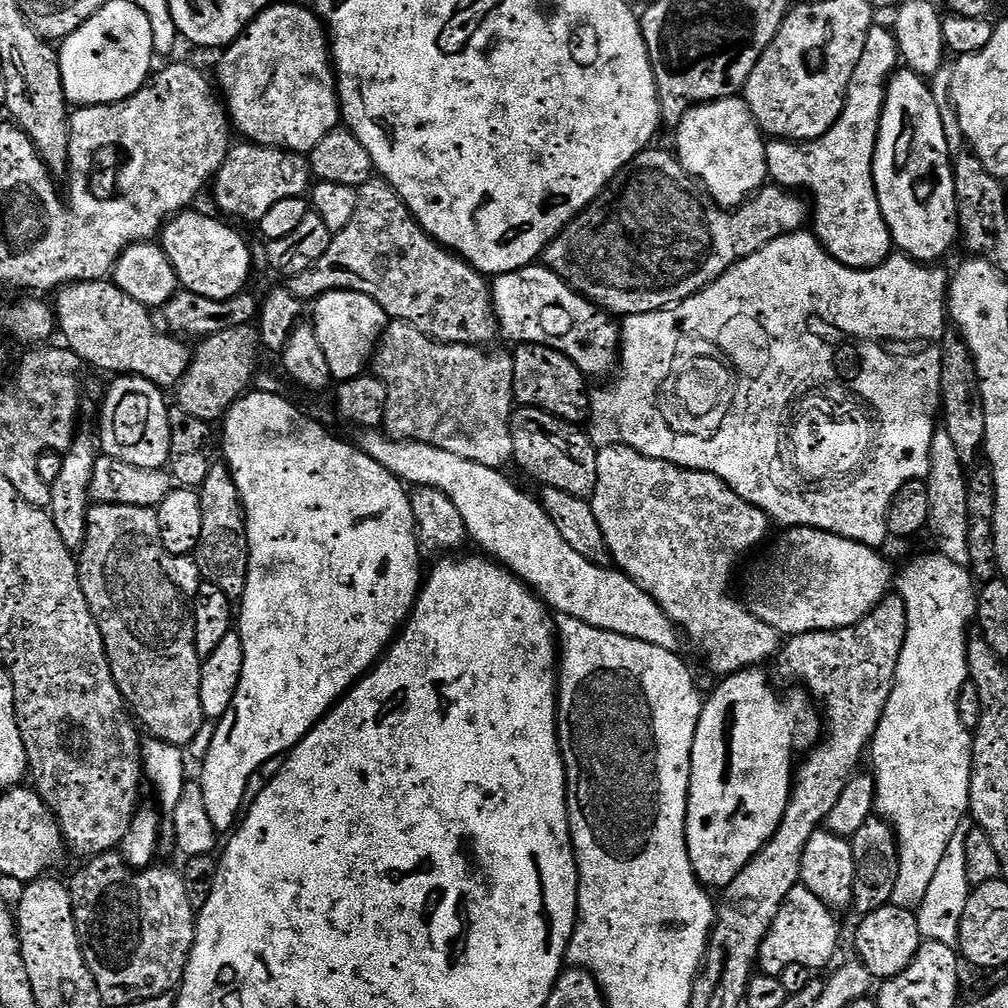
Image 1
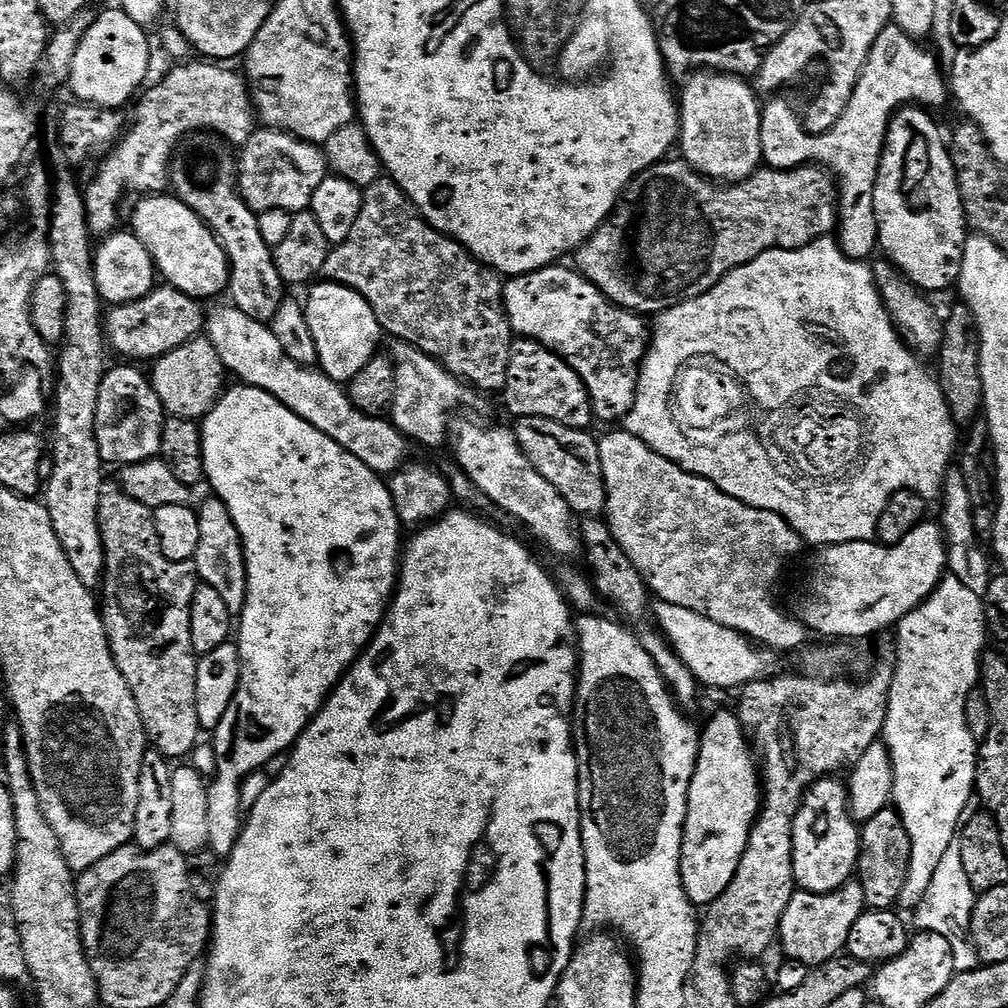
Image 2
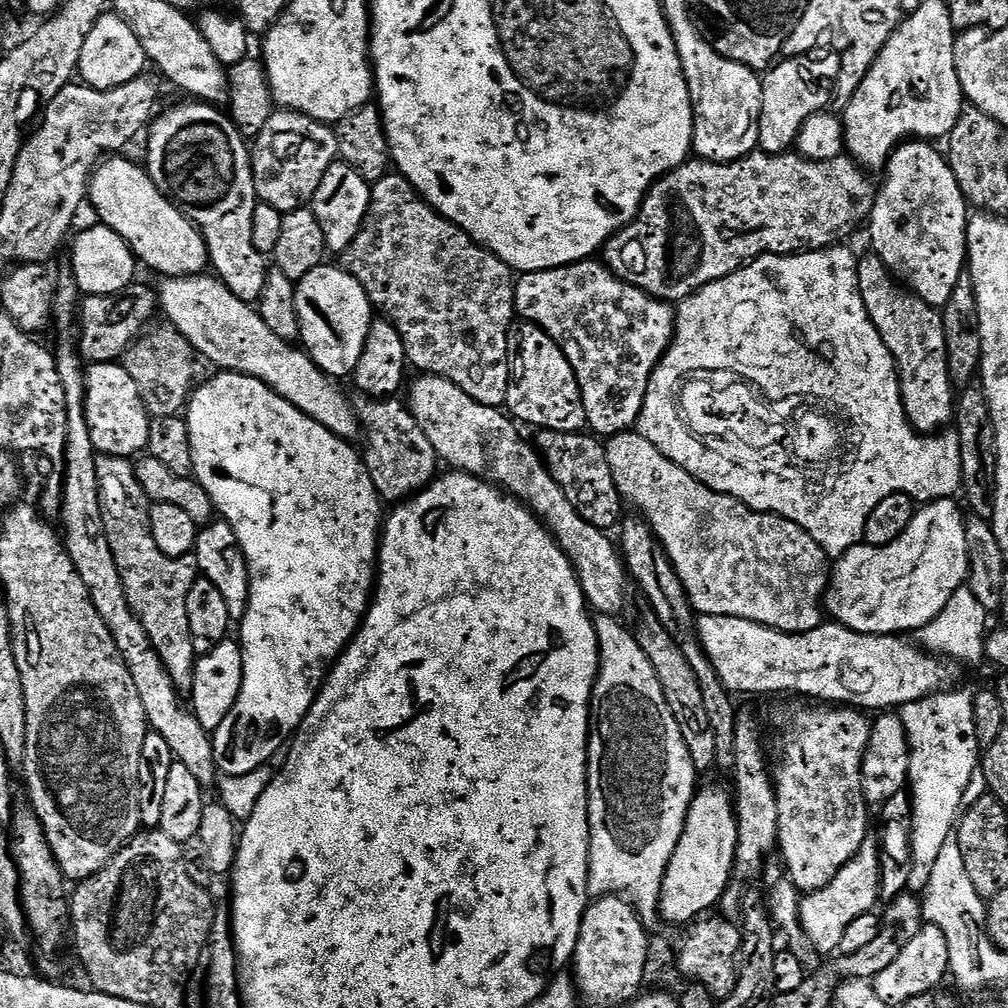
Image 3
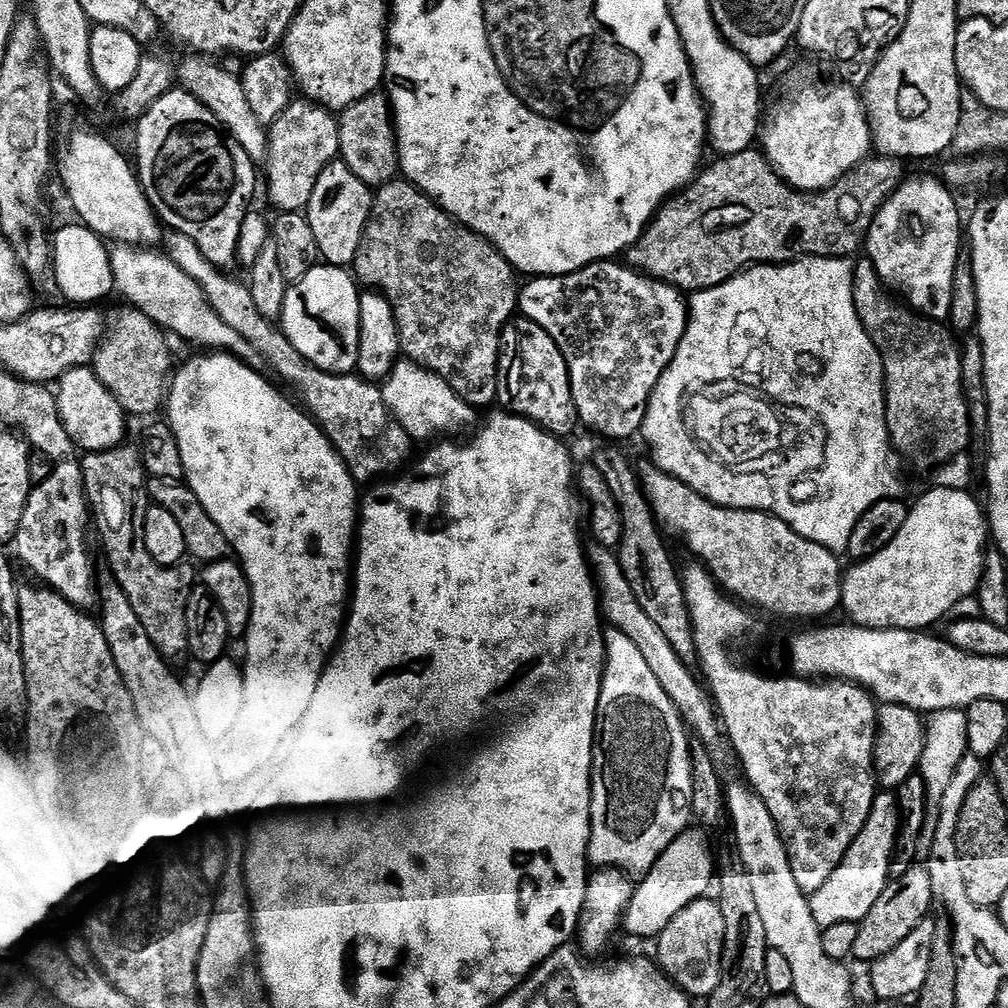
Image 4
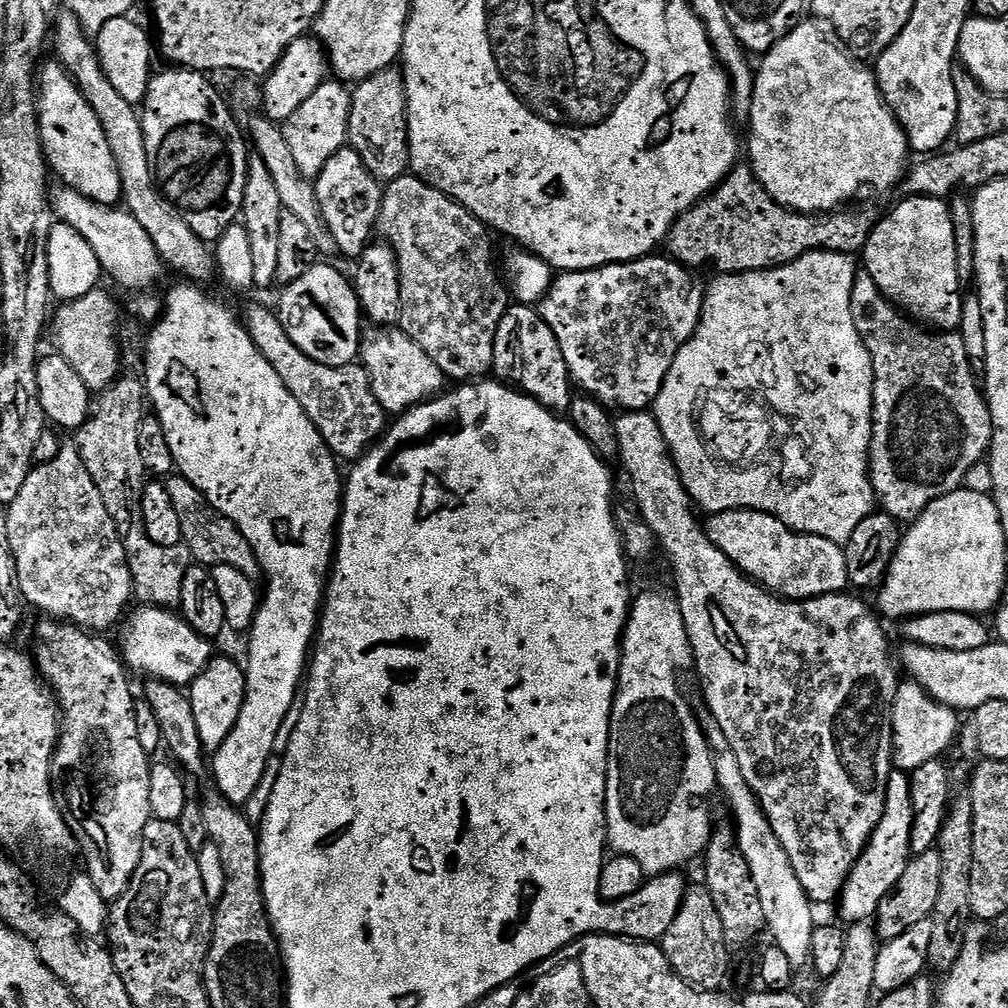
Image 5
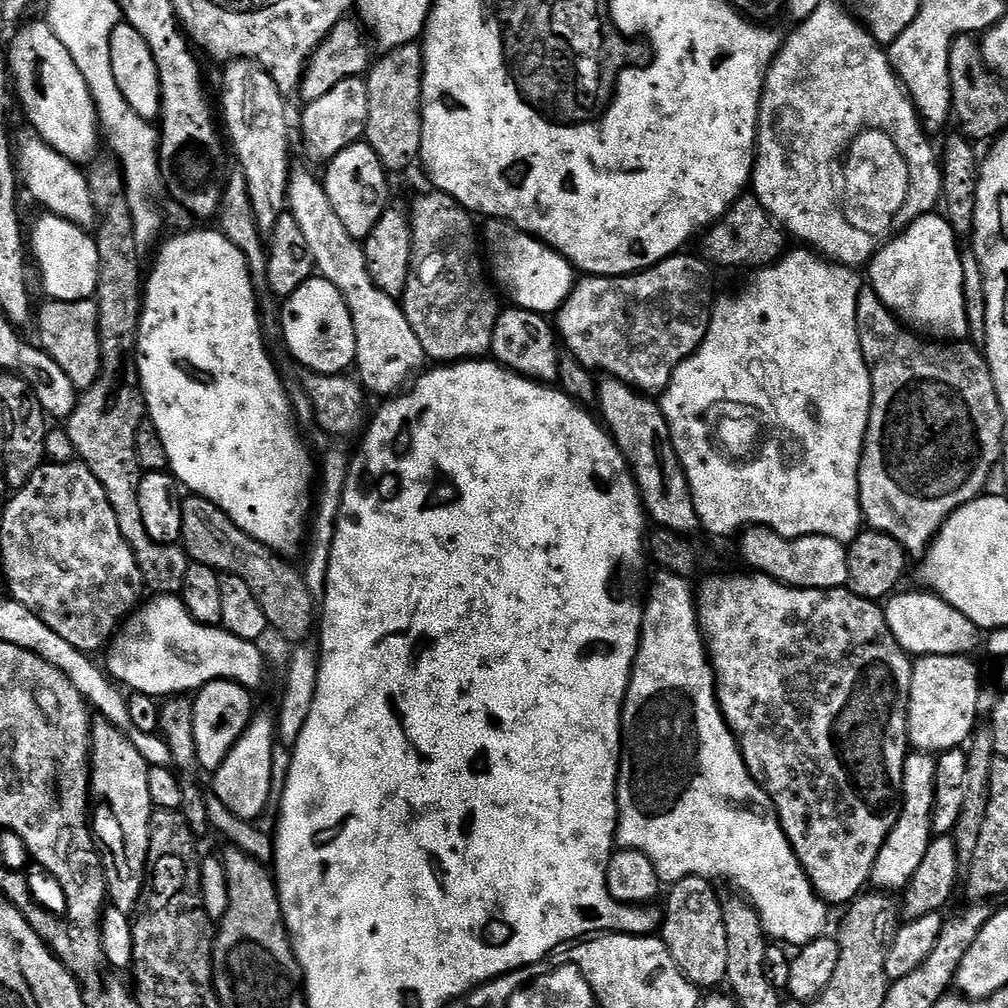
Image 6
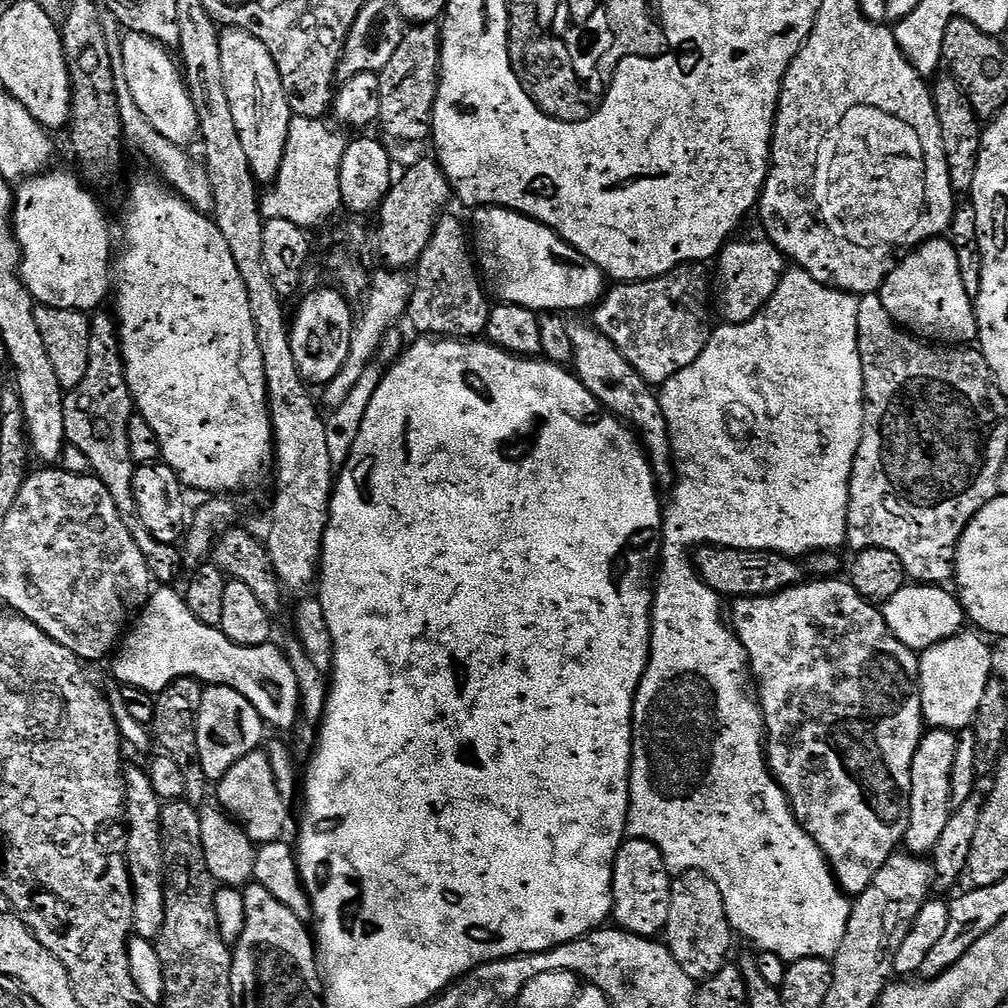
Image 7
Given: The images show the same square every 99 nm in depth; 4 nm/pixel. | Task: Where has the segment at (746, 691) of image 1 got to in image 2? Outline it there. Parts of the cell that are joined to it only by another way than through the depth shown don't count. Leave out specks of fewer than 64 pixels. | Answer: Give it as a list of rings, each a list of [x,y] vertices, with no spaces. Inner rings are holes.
[[[735,711],[720,712],[700,732],[700,752],[696,755],[696,769],[688,791],[688,813],[684,823],[684,845],[680,855],[680,873],[684,891],[692,899],[693,905],[707,906],[730,886],[738,862],[746,850],[752,828],[762,807],[762,772],[757,757],[750,747],[749,737],[740,727],[740,717]]]

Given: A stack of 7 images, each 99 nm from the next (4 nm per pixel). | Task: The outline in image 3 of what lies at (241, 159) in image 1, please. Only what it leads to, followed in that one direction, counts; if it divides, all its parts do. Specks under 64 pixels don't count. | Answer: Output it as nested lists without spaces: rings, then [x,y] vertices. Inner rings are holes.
[[[287,110],[273,111],[270,122],[254,138],[250,151],[256,199],[274,206],[281,214],[311,205],[318,186],[322,186],[322,174],[337,163],[340,155],[338,138],[329,125]]]

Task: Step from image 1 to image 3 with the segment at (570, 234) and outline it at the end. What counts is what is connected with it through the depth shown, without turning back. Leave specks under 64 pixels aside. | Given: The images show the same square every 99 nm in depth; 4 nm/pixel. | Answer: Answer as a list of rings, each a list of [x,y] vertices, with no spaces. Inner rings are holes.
[[[757,150],[751,152],[749,156],[744,156],[741,160],[735,160],[729,164],[715,164],[713,160],[689,158],[685,164],[678,166],[673,172],[667,172],[662,179],[652,185],[651,190],[644,196],[644,201],[635,220],[626,225],[622,231],[615,232],[609,238],[608,243],[604,245],[602,260],[619,280],[625,280],[630,286],[650,294],[655,300],[679,302],[686,299],[687,296],[695,296],[710,282],[734,274],[739,268],[743,268],[745,264],[758,259],[759,256],[790,256],[798,252],[819,252],[822,248],[831,248],[847,241],[844,239],[860,223],[861,227],[872,215],[872,207],[876,201],[878,188],[875,183],[872,185],[871,179],[873,180],[873,177],[847,154],[841,154],[829,160],[808,160],[799,154],[771,156],[769,152]]]

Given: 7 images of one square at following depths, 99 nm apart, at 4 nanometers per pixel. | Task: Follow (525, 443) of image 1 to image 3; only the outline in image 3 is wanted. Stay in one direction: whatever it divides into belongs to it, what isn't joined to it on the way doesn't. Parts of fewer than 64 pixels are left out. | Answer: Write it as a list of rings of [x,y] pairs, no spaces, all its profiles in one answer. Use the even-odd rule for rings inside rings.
[[[540,430],[535,435],[535,447],[543,457],[548,472],[565,492],[566,498],[573,503],[578,514],[595,527],[603,530],[611,530],[612,527],[615,529],[622,520],[622,501],[614,482],[614,474],[610,470],[610,462],[606,458],[605,445],[595,435],[584,432]]]

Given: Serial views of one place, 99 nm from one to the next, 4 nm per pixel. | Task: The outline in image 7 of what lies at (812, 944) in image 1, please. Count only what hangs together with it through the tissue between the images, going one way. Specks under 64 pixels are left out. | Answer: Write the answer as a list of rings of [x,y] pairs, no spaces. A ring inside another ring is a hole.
[[[947,728],[925,731],[912,763],[912,793],[910,794],[910,818],[902,844],[909,853],[928,854],[942,838],[951,806],[951,780],[955,768],[957,733]]]

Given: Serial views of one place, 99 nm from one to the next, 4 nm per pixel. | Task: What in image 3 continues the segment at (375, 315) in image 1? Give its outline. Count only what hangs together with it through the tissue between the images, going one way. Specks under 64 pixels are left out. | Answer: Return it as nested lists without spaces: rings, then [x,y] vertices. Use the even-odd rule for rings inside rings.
[[[325,262],[310,270],[310,274],[306,274],[306,278],[295,285],[300,323],[298,340],[303,351],[327,376],[348,378],[358,366],[358,358],[362,358],[366,334],[374,319],[374,309],[359,282],[349,272],[345,272],[343,267],[331,268],[330,264]]]

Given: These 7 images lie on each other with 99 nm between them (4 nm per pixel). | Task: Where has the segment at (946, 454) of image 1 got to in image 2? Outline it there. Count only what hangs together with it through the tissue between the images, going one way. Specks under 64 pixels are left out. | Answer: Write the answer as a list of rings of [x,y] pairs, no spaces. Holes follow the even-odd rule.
[[[958,466],[949,468],[948,473],[944,476],[944,491],[939,504],[938,523],[944,529],[944,540],[948,545],[947,571],[954,578],[965,583],[970,590],[974,590],[974,594],[984,596],[994,575],[994,569],[992,569],[994,560],[987,547],[980,548],[982,537],[974,526],[974,510],[970,502],[970,490],[966,490],[966,478]]]

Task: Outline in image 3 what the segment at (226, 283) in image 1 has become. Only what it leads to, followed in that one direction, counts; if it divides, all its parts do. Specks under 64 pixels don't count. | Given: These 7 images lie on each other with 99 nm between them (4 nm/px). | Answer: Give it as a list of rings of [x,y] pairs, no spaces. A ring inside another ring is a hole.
[[[108,158],[103,161],[92,173],[90,204],[96,207],[99,223],[104,224],[110,230],[114,230],[128,243],[131,255],[136,255],[148,268],[161,272],[161,277],[170,276],[199,276],[207,273],[210,268],[208,259],[208,247],[204,241],[204,235],[198,231],[195,224],[184,215],[184,211],[167,196],[163,196],[154,186],[154,182],[148,177],[147,171],[128,160],[116,160],[120,158]]]

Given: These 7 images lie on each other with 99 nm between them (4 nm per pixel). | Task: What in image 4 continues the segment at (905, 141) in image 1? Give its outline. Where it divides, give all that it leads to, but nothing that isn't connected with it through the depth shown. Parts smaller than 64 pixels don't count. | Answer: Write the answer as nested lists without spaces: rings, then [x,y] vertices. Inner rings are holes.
[[[920,176],[917,180],[905,179],[900,189],[893,192],[890,199],[880,207],[880,213],[874,218],[866,241],[867,259],[872,261],[885,285],[893,293],[903,297],[920,315],[928,317],[929,320],[941,322],[947,321],[952,315],[955,270],[962,255],[960,208],[952,196],[955,196],[953,189],[949,188],[943,179],[931,180],[928,176]]]

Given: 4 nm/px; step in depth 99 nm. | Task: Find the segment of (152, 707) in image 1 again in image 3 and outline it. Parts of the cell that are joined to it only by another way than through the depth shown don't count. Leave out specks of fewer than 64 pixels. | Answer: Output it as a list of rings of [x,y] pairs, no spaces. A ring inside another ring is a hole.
[[[150,510],[138,512],[140,516],[136,518],[130,528],[146,528],[146,532],[114,532],[112,520],[108,520],[106,526],[106,538],[110,538],[110,550],[114,550],[114,562],[118,562],[118,574],[122,574],[122,586],[126,590],[126,598],[130,602],[130,608],[142,622],[143,628],[147,630],[152,645],[155,646],[160,660],[167,666],[178,692],[182,694],[191,693],[193,688],[193,676],[195,674],[197,655],[193,646],[193,638],[190,632],[189,610],[187,602],[190,598],[190,590],[198,578],[195,555],[179,556],[170,558],[158,550],[158,542],[154,542],[154,534],[150,526]]]

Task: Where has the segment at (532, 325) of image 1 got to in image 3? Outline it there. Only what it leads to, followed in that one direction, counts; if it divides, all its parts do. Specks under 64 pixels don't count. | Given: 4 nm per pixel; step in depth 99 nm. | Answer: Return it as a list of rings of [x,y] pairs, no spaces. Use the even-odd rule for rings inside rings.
[[[589,258],[567,264],[565,268],[523,273],[516,282],[516,316],[521,321],[537,324],[564,351],[580,383],[588,428],[597,437],[607,438],[629,431],[639,421],[652,372],[668,353],[676,335],[676,308],[667,300],[655,300],[625,280],[619,280],[607,264],[596,262]]]

